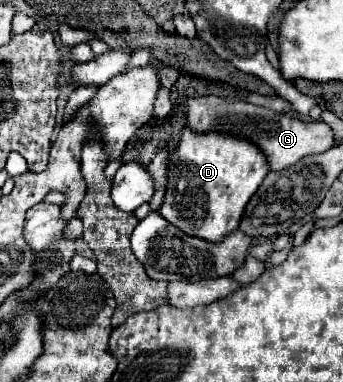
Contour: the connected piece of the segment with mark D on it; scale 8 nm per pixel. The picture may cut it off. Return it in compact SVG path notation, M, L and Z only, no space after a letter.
M183 127L177 151L171 149L167 157L169 183L159 213L187 235L213 243L221 241L227 233L237 229L247 201L267 173L269 163L265 163L265 155L261 155L253 143L243 143L237 135L225 135L219 131L197 135L197 131Z

